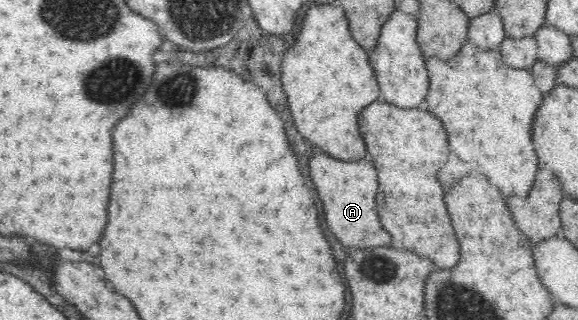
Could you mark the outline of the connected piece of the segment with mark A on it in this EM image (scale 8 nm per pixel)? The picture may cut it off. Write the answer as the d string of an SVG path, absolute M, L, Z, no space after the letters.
M321 155L321 171L311 171L311 163L317 163L319 157L309 161L309 175L325 207L327 227L337 235L345 247L387 247L391 237L383 231L379 215L375 215L375 167L369 161L337 161L333 157Z

